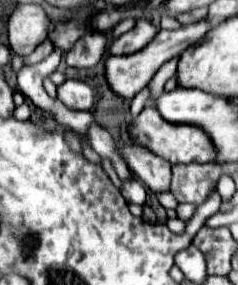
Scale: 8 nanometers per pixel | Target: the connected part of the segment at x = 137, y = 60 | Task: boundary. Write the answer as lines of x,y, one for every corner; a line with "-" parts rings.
203,18
201,22
195,22
195,24
189,24
189,26
181,26
179,30
159,30
157,36
143,50
139,50
137,54
111,56
107,60
107,64
105,64
107,66
107,82
109,82
111,90
117,92
123,98
133,98
135,94
139,94
151,82
151,78
157,74
157,70
165,62
181,56
181,52
187,50
187,46
193,46
195,42
199,42
211,28
213,28
213,24
207,18

